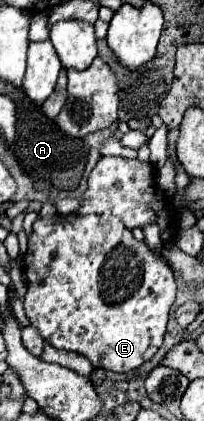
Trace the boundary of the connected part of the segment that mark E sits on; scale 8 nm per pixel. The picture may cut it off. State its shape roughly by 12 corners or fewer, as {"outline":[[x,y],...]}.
{"outline":[[114,215],[36,219],[24,311],[128,373],[162,345],[174,273]]}

